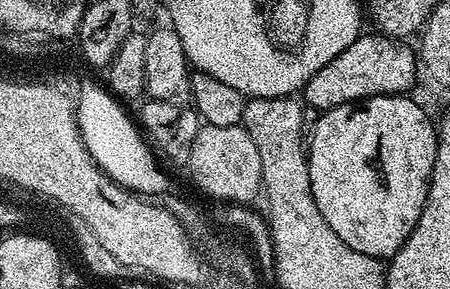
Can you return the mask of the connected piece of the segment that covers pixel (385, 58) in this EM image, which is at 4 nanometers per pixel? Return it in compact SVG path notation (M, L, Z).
M378 33L360 34L358 39L353 40L342 53L329 65L317 69L313 77L303 84L301 99L306 106L316 107L318 111L331 111L342 103L357 103L360 99L372 99L374 95L403 95L415 83L415 63L417 67L417 55L410 51L406 42L393 39Z

